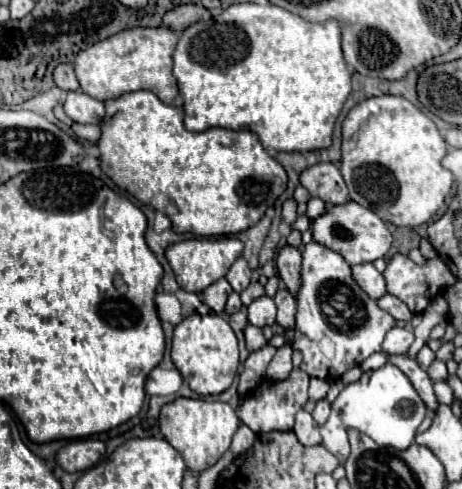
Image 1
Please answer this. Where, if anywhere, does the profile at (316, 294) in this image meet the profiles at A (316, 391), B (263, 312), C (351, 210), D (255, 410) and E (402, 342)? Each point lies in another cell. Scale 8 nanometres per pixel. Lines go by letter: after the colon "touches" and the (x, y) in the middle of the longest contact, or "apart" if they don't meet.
A: touches (320, 378)
B: apart
C: touches (333, 251)
D: touches (305, 371)
E: touches (385, 335)

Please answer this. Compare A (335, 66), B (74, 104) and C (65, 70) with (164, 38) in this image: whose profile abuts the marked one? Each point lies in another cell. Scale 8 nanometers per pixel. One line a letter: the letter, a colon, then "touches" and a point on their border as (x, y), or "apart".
A: touches (172, 67)
B: touches (90, 96)
C: touches (76, 76)

